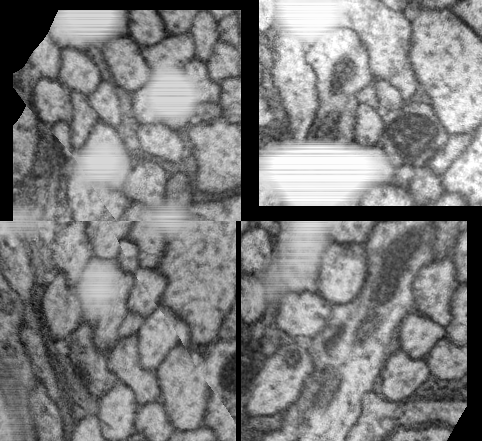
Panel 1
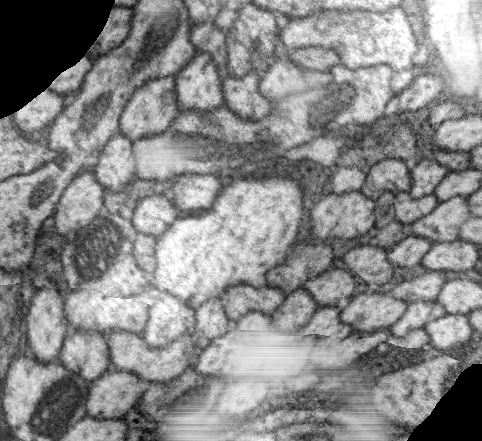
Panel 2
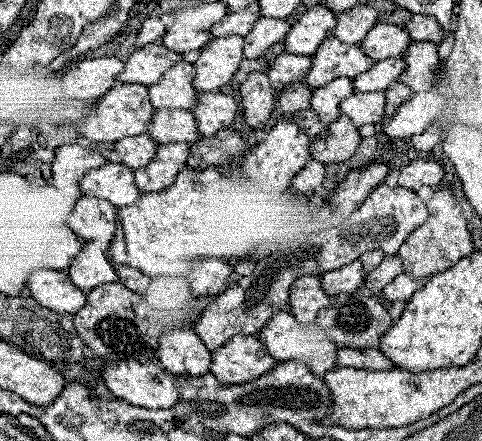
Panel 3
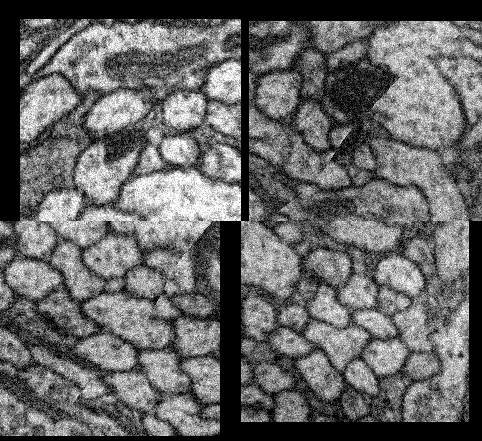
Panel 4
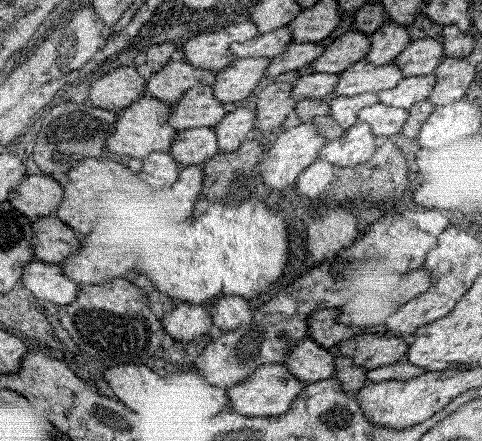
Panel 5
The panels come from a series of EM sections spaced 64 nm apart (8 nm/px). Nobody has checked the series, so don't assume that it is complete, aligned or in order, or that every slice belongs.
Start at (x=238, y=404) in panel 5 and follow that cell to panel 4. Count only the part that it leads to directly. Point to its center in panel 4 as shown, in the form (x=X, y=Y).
(x=234, y=82)

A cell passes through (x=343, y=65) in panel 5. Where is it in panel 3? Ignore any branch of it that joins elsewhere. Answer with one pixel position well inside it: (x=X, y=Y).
(x=318, y=22)

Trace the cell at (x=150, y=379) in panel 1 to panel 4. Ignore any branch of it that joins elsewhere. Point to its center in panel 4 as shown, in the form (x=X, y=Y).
(x=81, y=283)

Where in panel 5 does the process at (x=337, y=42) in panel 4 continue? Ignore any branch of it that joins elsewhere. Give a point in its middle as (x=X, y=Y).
(x=403, y=404)

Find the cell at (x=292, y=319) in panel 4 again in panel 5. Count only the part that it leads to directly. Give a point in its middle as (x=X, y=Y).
(x=311, y=108)

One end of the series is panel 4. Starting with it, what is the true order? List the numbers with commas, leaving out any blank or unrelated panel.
4, 1, 3, 2, 5

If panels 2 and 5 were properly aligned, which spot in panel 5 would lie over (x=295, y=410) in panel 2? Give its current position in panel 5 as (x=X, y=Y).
(x=131, y=33)

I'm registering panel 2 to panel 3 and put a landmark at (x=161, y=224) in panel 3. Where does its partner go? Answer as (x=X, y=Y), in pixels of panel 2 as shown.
(x=206, y=272)

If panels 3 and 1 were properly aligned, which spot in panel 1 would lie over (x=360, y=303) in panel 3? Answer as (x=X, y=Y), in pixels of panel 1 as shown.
(x=402, y=121)

